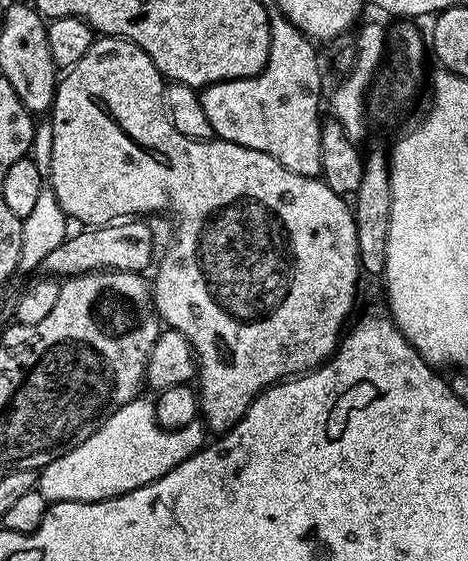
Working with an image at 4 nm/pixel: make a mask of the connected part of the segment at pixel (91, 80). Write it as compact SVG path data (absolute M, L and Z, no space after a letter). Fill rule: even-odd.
M95 37L93 44L88 48L88 52L84 52L84 56L75 66L69 67L67 74L70 75L67 78L65 75L59 81L58 88L54 92L54 105L52 107L54 123L50 126L49 189L54 191L56 200L60 204L62 211L65 212L67 219L74 221L75 218L76 221L82 222L78 224L86 228L91 226L109 226L110 223L125 219L127 216L171 214L174 217L174 222L178 225L178 235L175 236L174 243L170 246L170 251L163 256L162 263L160 263L161 258L157 263L157 266L159 265L158 275L152 278L152 305L159 319L169 329L179 330L187 341L190 342L198 365L196 393L200 407L200 418L207 431L221 436L233 428L246 415L246 409L253 404L255 398L266 387L275 385L279 379L286 380L303 372L317 370L334 353L335 350L330 347L330 342L340 341L340 331L347 325L346 317L349 316L350 309L354 306L354 297L358 294L358 258L360 259L360 251L358 248L358 229L354 223L353 209L348 205L347 199L343 195L332 192L332 188L328 188L325 181L318 178L300 176L291 170L283 170L281 164L275 162L272 156L256 154L252 148L232 146L221 140L215 142L197 142L194 138L189 138L180 132L176 132L174 126L170 123L170 115L167 114L164 105L164 79L162 75L158 73L156 64L152 64L150 57L137 44L128 41L126 38ZM294 210L300 210L302 218L296 224L284 228L290 222ZM280 232L284 232L286 240L292 244L292 260L294 260L292 288L288 291L288 296L284 296L283 301L280 300L280 292L287 292L287 290L284 290L280 284L276 284L270 276L260 274L260 270L264 270L272 262L272 240ZM197 262L202 265L202 270L206 273L206 282L210 285L211 292L218 297L219 304L228 313L235 314L238 318L262 318L265 315L267 318L262 318L259 322L237 322L234 318L202 318L202 290L200 287L194 286L194 281L198 278L198 270L194 267ZM272 304L277 304L278 306L273 311ZM278 322L282 322L282 330L294 330L294 334L302 334L302 338L298 338L298 342L294 342L294 350L290 350L290 342L282 342L282 346L286 346L286 350L278 350L278 342L274 342L274 338L278 338Z

